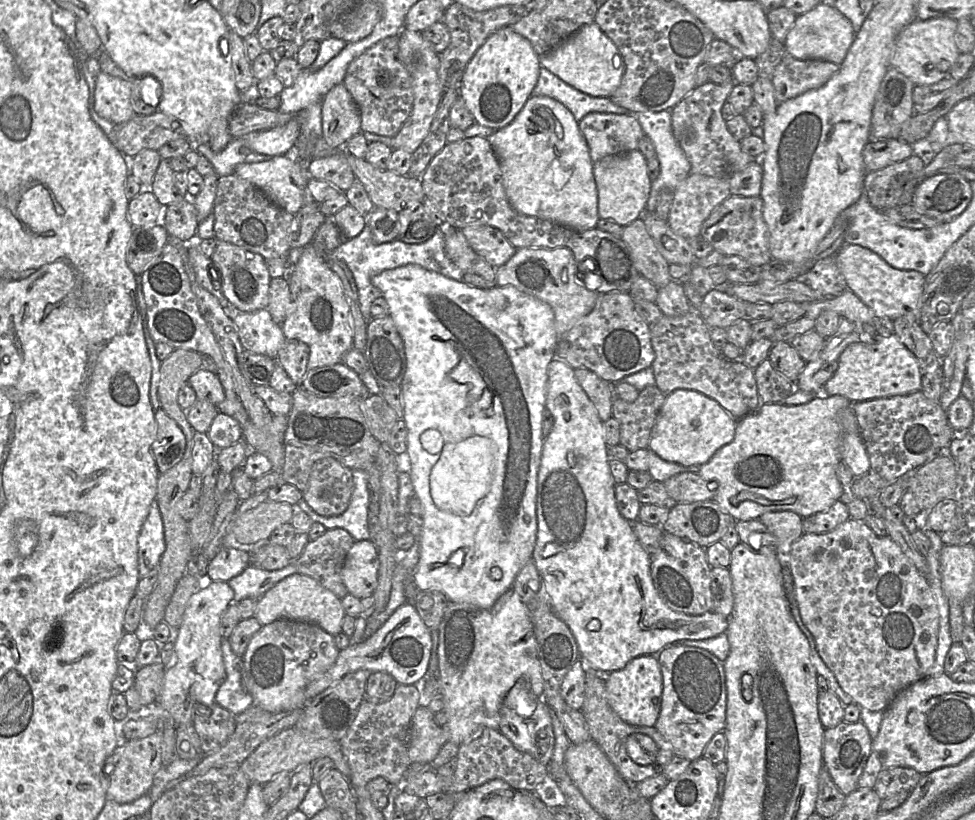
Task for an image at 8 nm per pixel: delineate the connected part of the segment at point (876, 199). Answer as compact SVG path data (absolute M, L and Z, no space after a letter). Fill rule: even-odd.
M912 155L880 170L867 172L864 178L864 189L871 205L882 212L897 206L911 204L915 189L921 182L920 172L924 166L921 158ZM904 173L919 175L906 182L904 186L900 186L897 176Z

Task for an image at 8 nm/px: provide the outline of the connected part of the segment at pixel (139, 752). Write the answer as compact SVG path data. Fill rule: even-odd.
M158 732L141 739L122 740L104 765L108 779L107 799L124 804L149 794L154 776L161 767L162 737Z

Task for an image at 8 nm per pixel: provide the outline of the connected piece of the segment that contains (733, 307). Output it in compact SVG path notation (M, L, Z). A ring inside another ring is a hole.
M714 288L703 297L702 303L698 308L698 313L709 328L726 329L738 319L746 317L747 304L749 304L749 302L729 295L723 288Z

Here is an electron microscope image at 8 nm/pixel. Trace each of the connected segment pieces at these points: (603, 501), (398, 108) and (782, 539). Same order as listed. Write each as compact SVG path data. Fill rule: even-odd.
M554 358L548 365L548 382L547 382L547 395L546 395L546 410L549 411L554 418L554 424L551 432L549 435L544 439L543 443L543 450L542 450L542 456L541 456L541 462L539 466L539 471L538 471L538 477L537 477L537 500L536 500L536 513L537 513L537 536L536 536L536 543L532 555L532 560L535 563L535 566L538 570L539 575L541 576L541 581L543 583L543 586L545 588L545 591L547 593L547 598L549 599L549 604L554 611L554 613L562 620L564 621L569 629L571 630L577 646L578 650L580 653L580 660L584 661L586 663L586 666L589 668L593 668L597 670L597 672L613 672L617 670L623 669L632 659L643 656L643 655L657 655L662 649L665 647L677 644L680 641L683 640L704 640L704 639L709 639L716 637L722 633L726 633L726 630L729 625L729 618L726 618L714 611L709 611L706 612L702 615L687 615L684 613L676 612L670 609L665 602L662 600L660 597L659 593L657 592L652 577L651 577L651 557L650 555L643 549L643 547L640 545L640 542L634 532L633 525L631 522L626 520L622 515L619 513L617 504L616 504L616 499L615 499L615 485L616 483L614 482L613 476L610 471L609 467L609 454L608 454L608 446L604 440L604 426L603 426L603 421L598 416L597 410L592 403L592 401L589 399L583 388L580 386L578 383L576 377L575 377L575 370L569 366L566 362Z
M399 37L384 38L368 48L348 66L343 84L358 106L361 133L394 137L408 120L414 102L412 78L398 59Z
M793 511L767 512L759 520L777 538L778 553L783 559L789 554L792 544L804 534L803 518Z

